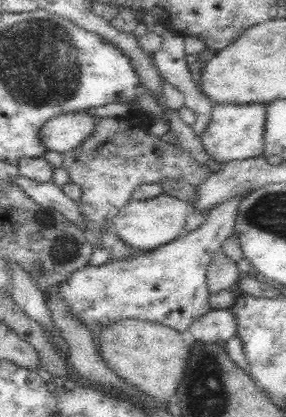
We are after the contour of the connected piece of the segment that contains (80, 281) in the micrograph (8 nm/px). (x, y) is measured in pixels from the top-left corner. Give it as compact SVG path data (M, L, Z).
M242 195L235 196L229 200L214 206L205 217L204 223L193 231L183 233L171 243L166 243L153 250L142 250L133 252L128 257L112 257L102 265L85 265L80 269L70 273L66 281L59 283L58 296L66 300L68 312L78 318L86 330L90 330L90 338L94 342L96 354L102 357L100 338L104 328L110 324L121 322L125 319L138 319L152 322L169 328L174 328L181 334L186 334L187 327L198 318L206 315L206 312L212 310L209 301L207 288L207 269L213 260L214 255L221 249L221 245L228 241L232 234L238 203Z

